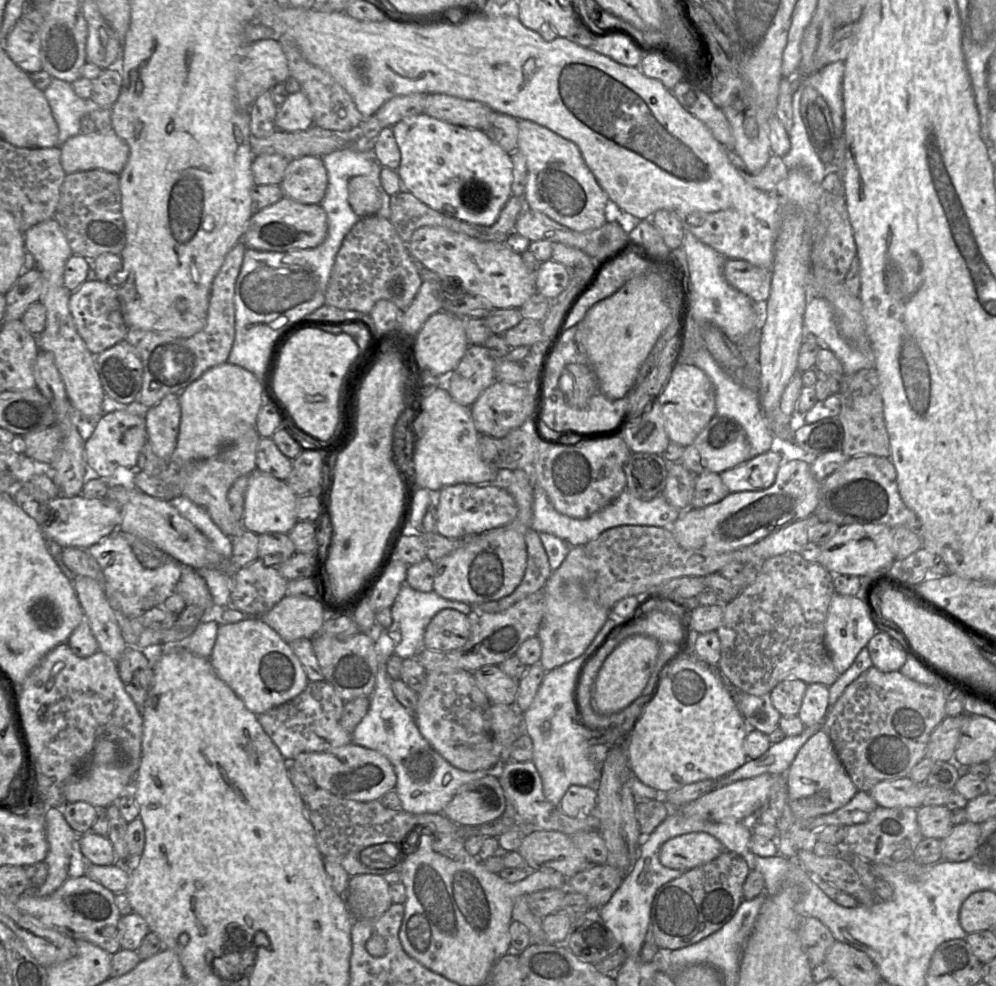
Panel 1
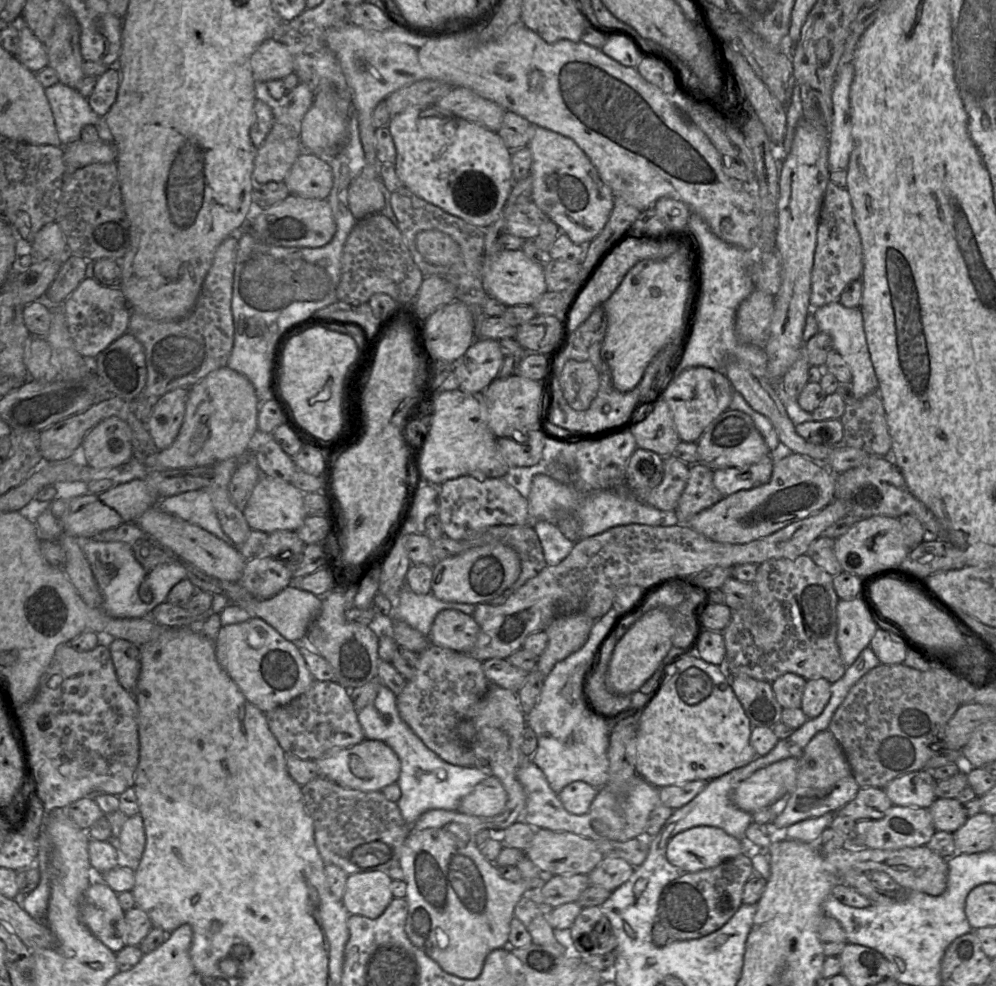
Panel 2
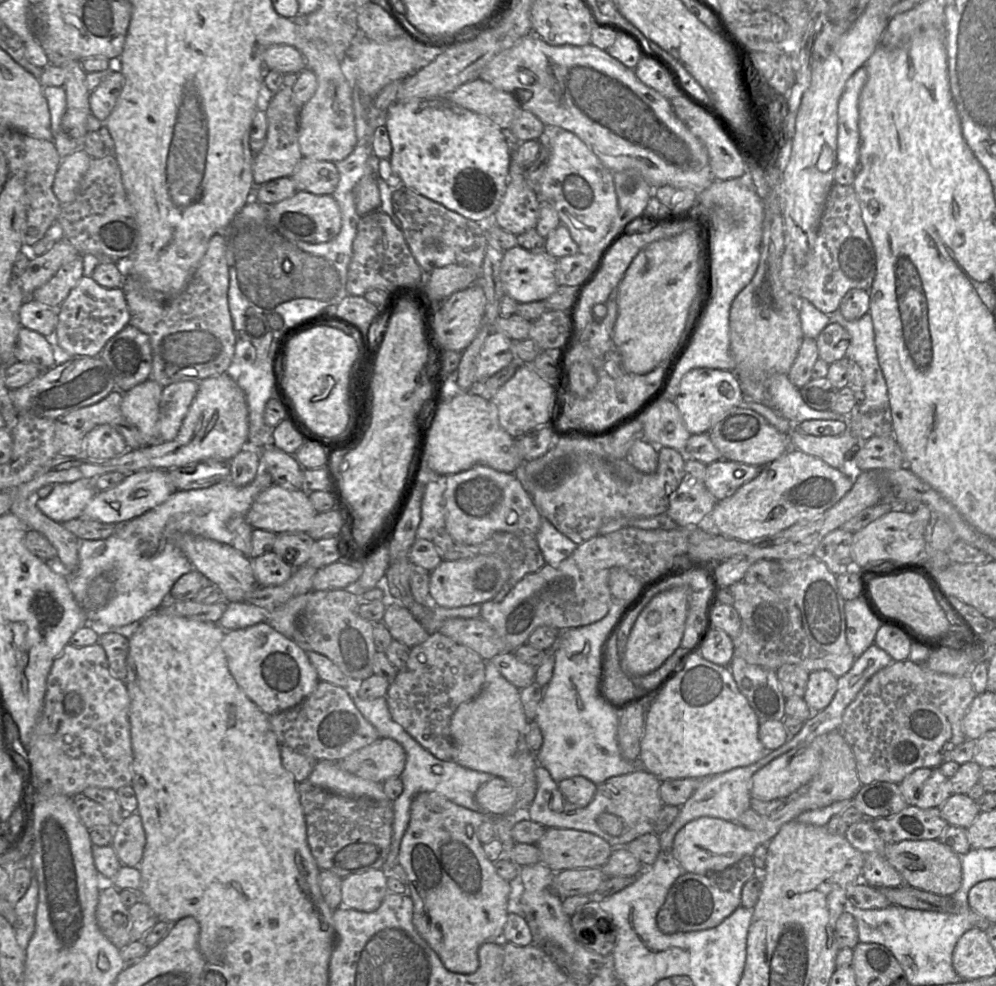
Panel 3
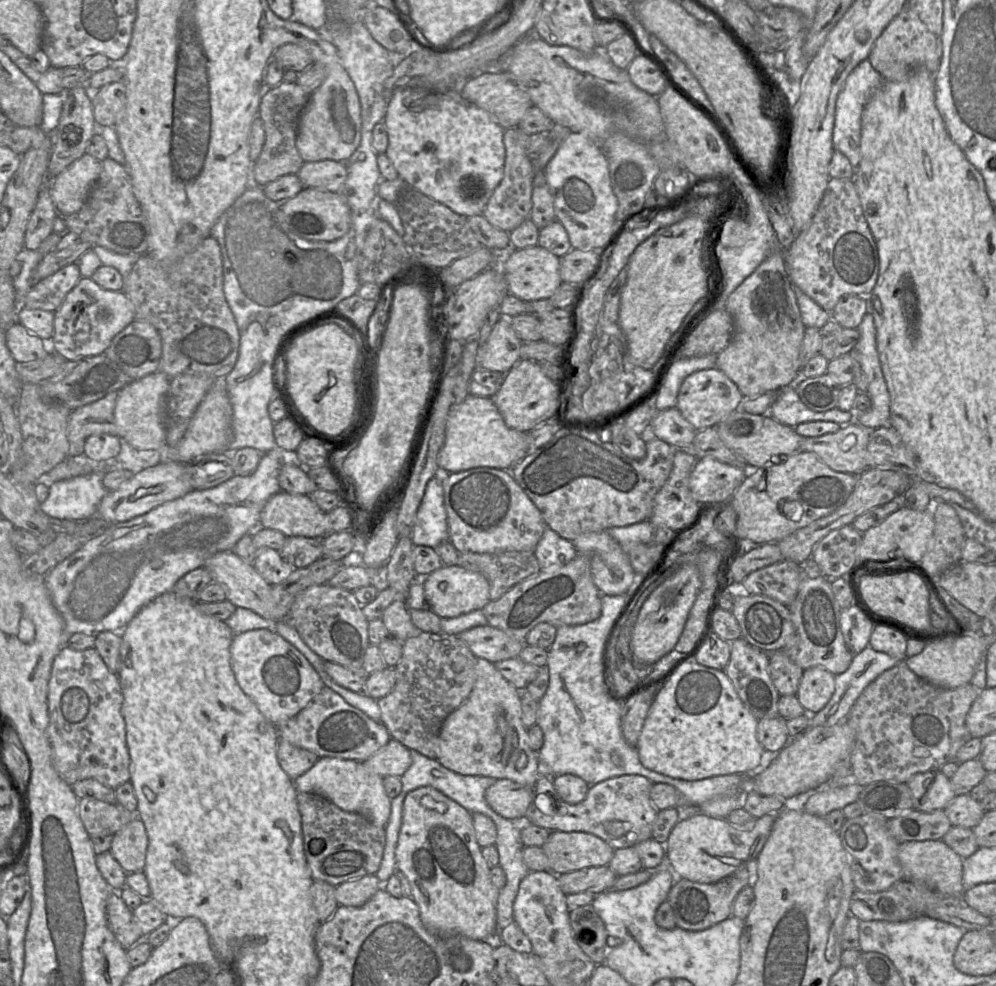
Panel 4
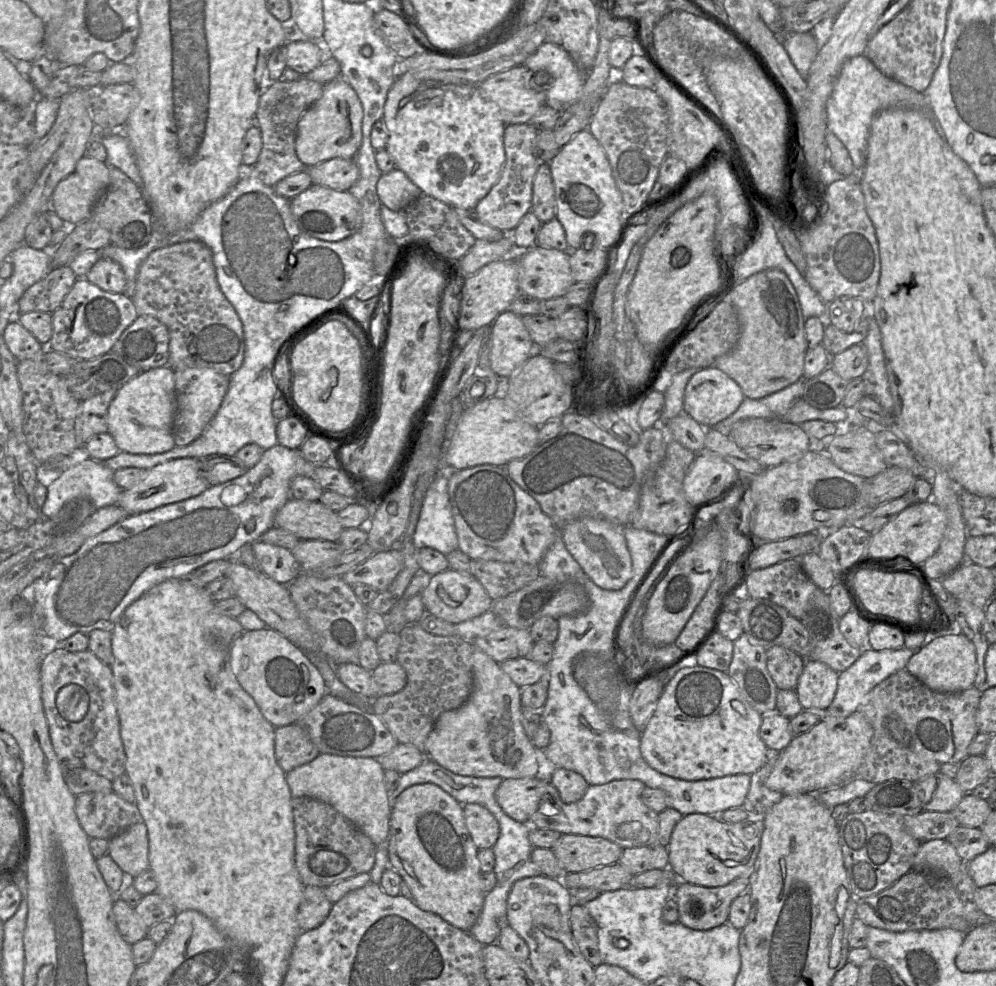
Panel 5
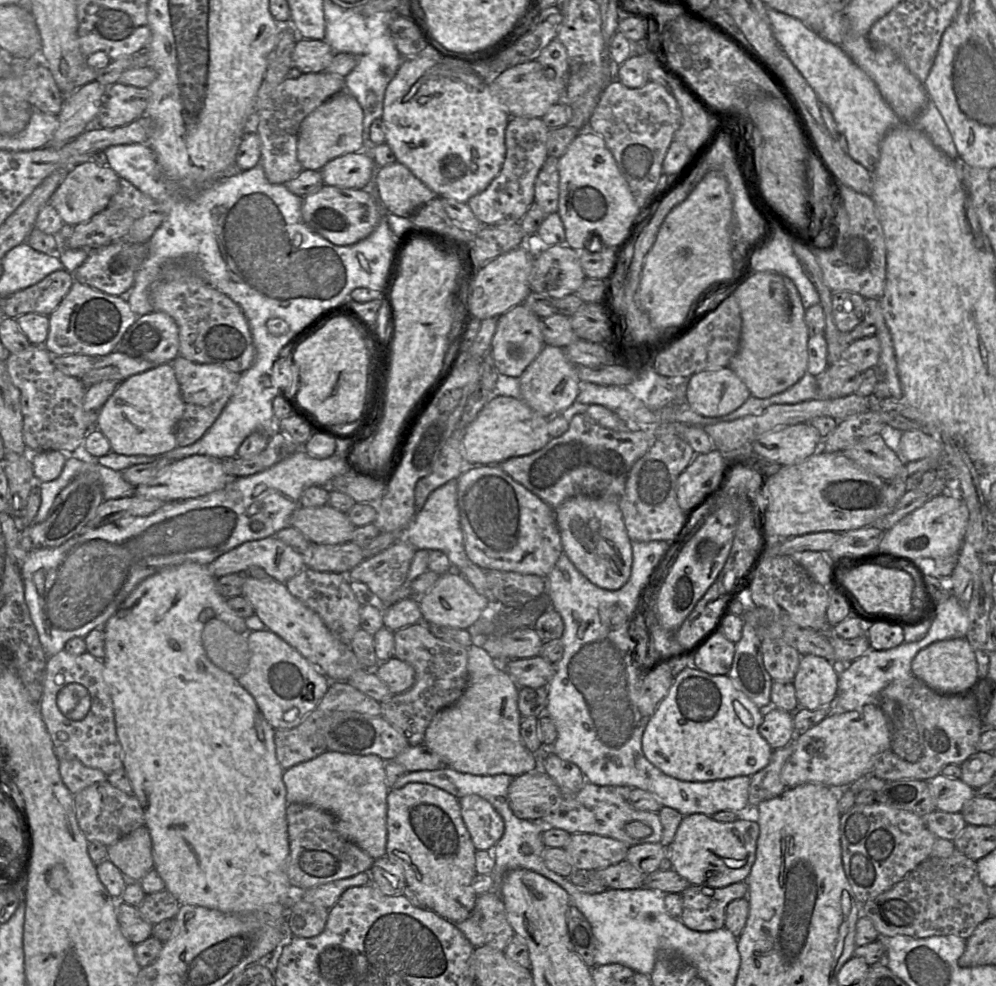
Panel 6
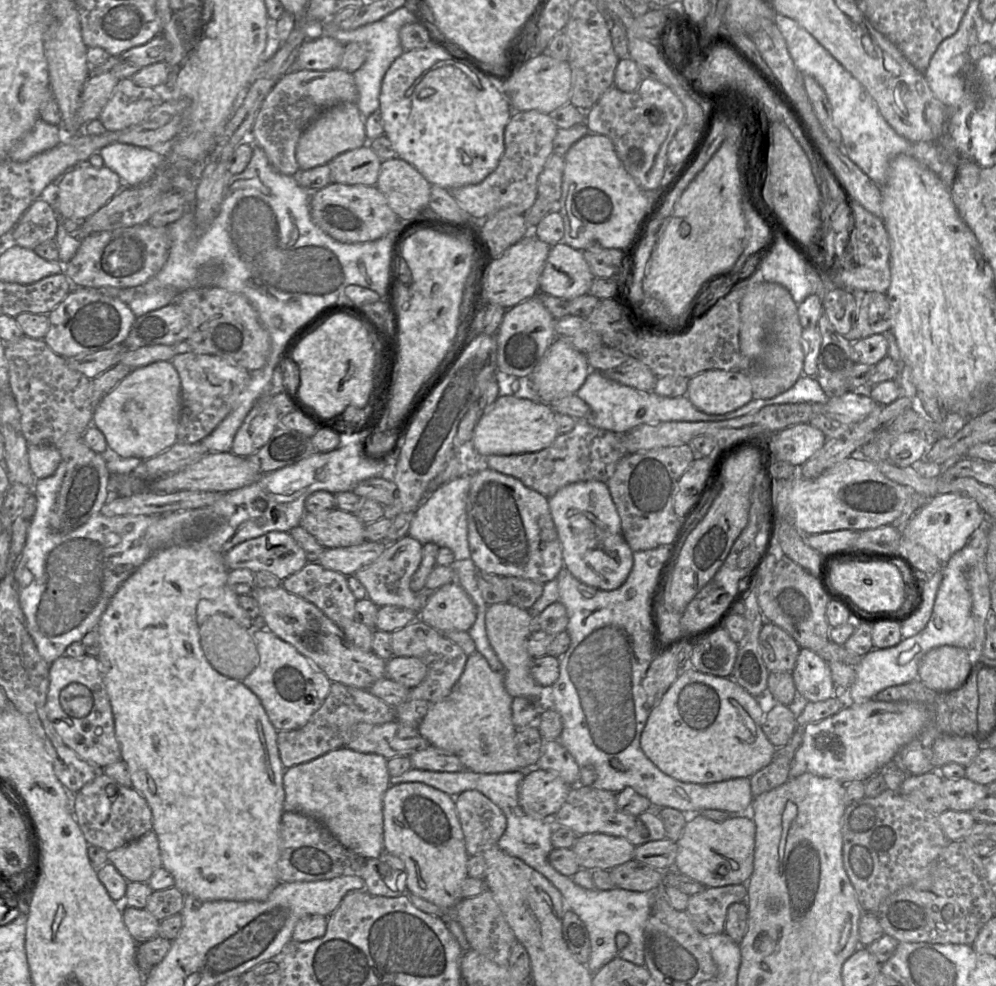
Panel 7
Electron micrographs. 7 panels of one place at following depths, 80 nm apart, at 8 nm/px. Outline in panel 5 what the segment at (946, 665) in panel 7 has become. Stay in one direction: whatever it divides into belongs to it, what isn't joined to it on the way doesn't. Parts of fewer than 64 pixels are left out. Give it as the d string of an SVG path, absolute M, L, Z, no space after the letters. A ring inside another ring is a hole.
M962 633L938 637L922 646L908 661L906 670L929 689L939 693L958 693L974 685L978 672L974 644Z

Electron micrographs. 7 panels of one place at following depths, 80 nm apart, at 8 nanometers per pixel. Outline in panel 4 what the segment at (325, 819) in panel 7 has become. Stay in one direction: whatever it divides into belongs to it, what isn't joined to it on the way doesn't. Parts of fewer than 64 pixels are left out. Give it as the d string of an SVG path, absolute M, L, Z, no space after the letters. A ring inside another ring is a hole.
M333 757L319 758L307 772L293 780L298 792L316 793L346 812L358 813L375 826L385 828L391 813L391 799L384 790L383 778L364 762Z

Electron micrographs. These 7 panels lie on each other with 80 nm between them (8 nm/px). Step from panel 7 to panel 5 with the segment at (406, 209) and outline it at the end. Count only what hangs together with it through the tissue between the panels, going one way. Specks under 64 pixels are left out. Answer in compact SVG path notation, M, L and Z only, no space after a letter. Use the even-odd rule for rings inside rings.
M398 168L381 175L377 193L382 205L392 211L404 211L422 195L421 189Z

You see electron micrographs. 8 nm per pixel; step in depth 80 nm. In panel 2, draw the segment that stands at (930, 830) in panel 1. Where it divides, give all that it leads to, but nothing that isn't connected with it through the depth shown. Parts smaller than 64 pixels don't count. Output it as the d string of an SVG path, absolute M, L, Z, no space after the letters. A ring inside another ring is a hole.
M936 798L929 807L936 831L953 833L969 818L957 798Z

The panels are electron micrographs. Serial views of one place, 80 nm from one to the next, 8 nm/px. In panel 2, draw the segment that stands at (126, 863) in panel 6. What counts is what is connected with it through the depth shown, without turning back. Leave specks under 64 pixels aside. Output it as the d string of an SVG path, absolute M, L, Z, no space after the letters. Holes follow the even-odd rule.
M140 814L128 817L115 841L121 856L140 860L146 844L143 819Z

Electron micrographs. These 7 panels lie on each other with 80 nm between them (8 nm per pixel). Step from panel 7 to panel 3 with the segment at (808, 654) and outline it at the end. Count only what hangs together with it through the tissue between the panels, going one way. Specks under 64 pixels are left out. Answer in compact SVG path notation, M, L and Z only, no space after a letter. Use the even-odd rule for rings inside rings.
M816 670L809 673L803 699L812 713L824 710L832 701L837 691L838 678L827 670Z

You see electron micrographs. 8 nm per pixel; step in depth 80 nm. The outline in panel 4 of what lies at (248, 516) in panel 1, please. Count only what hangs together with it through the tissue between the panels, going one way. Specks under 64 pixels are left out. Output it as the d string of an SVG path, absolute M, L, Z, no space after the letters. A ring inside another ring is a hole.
M280 491L272 496L260 514L260 527L278 530L286 537L323 538L330 533L328 514L323 512L310 495L288 494Z

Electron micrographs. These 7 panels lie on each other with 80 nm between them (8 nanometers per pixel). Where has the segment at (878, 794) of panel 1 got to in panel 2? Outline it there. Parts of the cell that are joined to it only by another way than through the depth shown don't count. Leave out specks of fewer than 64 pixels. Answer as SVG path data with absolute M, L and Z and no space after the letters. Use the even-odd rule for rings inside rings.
M926 769L890 781L884 790L894 806L929 808L935 801L937 780Z

